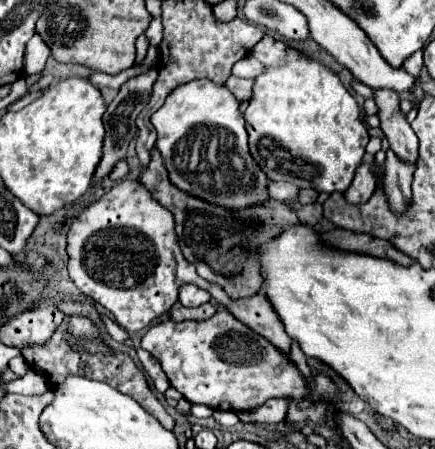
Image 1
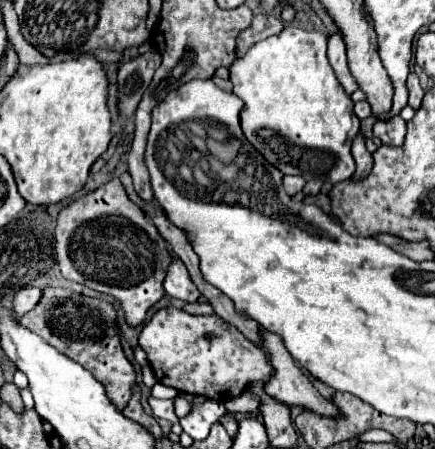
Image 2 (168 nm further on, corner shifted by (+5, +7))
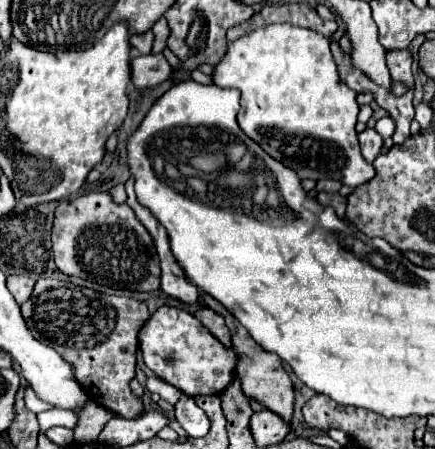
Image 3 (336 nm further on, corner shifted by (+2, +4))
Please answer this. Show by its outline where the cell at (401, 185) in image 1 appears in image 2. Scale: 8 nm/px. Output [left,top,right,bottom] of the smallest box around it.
[374,115,406,147]

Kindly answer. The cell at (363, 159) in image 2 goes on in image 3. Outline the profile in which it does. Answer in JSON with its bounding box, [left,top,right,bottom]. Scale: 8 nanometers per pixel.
[359,126,383,162]

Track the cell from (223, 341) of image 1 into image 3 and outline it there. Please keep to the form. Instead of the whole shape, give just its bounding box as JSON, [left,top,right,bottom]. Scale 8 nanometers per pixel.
[139,306,235,396]

